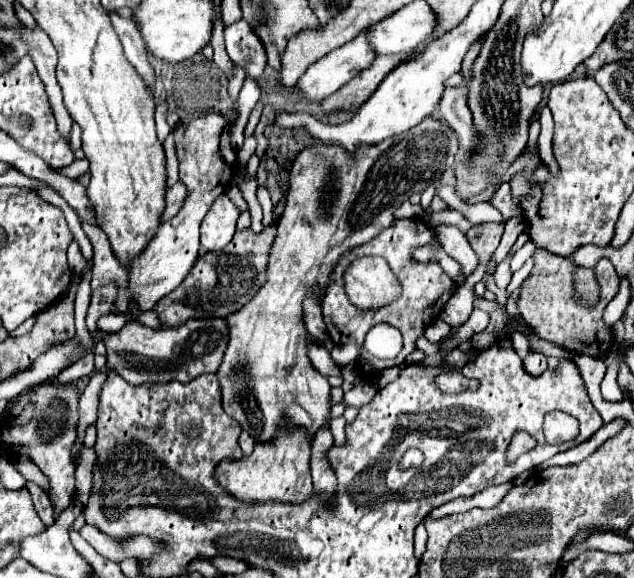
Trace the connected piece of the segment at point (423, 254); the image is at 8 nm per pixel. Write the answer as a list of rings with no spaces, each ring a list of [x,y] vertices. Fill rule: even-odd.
[[[421,246],[421,248],[415,248],[411,258],[415,262],[421,262],[421,264],[429,264],[429,262],[435,262],[443,268],[443,272],[447,272],[453,280],[459,276],[459,270],[461,266],[443,250],[443,246]]]

